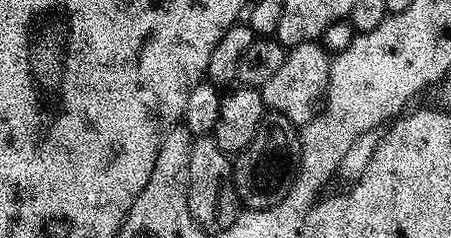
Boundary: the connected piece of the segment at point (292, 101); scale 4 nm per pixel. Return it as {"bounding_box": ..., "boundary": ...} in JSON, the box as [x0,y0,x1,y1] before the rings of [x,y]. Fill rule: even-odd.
{"bounding_box":[260,41,331,128],"boundary":[[[321,41],[289,47],[284,56],[284,64],[280,64],[280,69],[260,88],[267,111],[288,116],[288,120],[292,120],[299,128],[308,125],[324,105],[330,79],[330,60],[331,55]]]}

